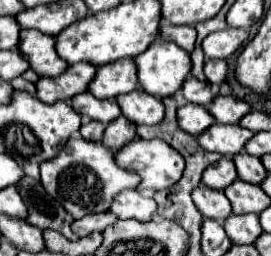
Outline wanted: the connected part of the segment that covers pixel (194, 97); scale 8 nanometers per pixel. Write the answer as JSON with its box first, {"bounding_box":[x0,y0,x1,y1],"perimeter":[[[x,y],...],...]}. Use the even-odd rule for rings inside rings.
{"bounding_box":[183,76,215,106],"perimeter":[[[189,76],[183,84],[183,94],[187,98],[187,102],[193,104],[201,104],[201,106],[209,106],[215,98],[215,94],[211,92],[211,84],[209,82],[199,82],[197,78]]]}

